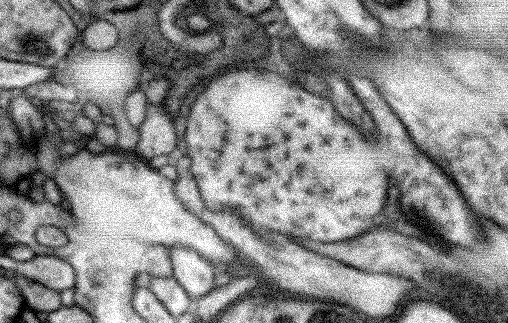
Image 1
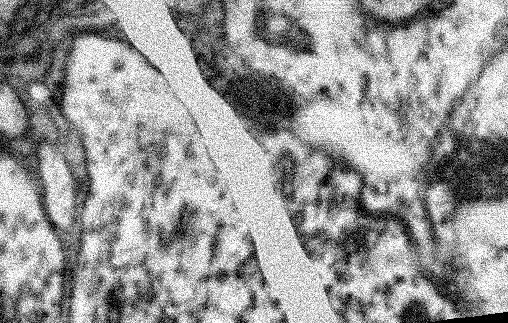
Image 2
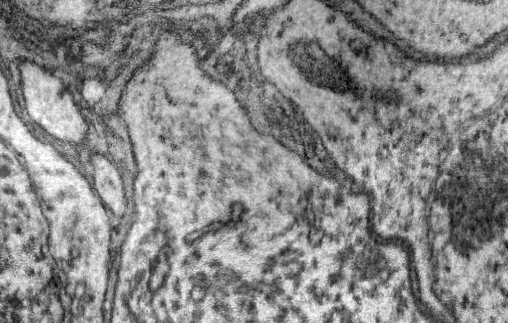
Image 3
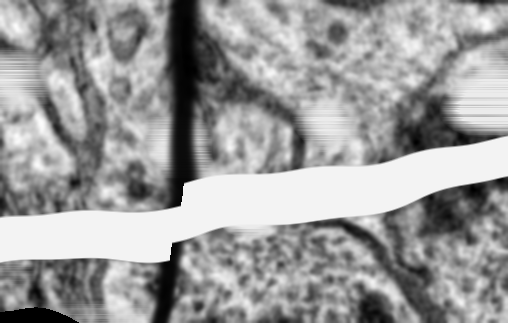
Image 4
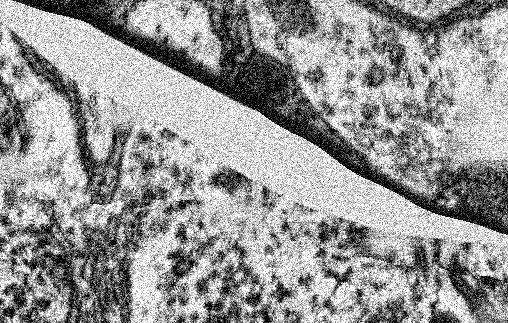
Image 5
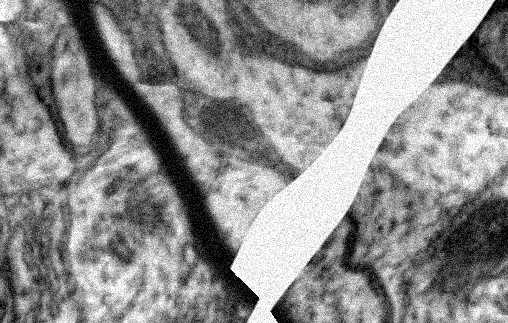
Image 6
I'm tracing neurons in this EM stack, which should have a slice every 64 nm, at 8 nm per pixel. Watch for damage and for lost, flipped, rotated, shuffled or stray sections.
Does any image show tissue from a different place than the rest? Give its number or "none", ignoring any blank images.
1

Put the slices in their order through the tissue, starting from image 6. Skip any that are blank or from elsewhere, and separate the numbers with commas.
6, 4, 5, 2, 3

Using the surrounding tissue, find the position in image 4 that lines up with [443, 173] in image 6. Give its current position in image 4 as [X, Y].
[382, 73]

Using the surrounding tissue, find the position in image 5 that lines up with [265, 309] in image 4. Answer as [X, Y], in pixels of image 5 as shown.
[322, 322]

